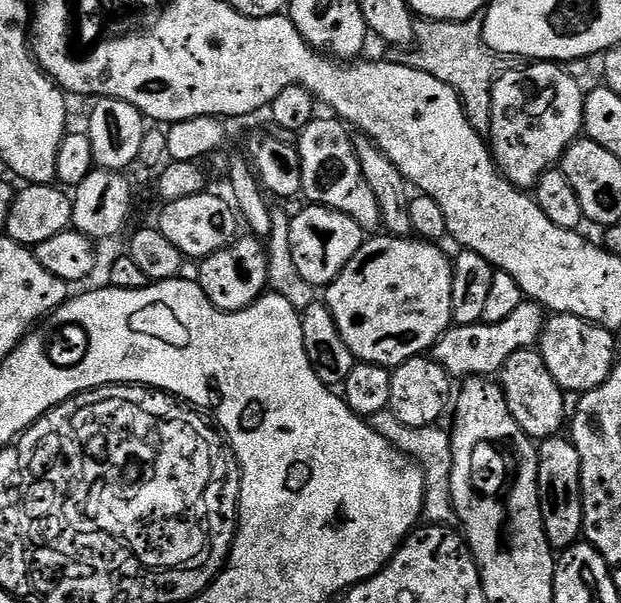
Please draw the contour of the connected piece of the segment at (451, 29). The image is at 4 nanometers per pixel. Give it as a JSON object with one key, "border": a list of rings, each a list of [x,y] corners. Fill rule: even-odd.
{"border":[[[482,18],[461,21],[428,19],[420,22],[415,28],[415,41],[411,53],[410,66],[437,77],[437,81],[445,81],[445,85],[449,85],[459,94],[473,126],[480,129],[490,128],[491,86],[497,78],[497,59],[483,44]]]}

